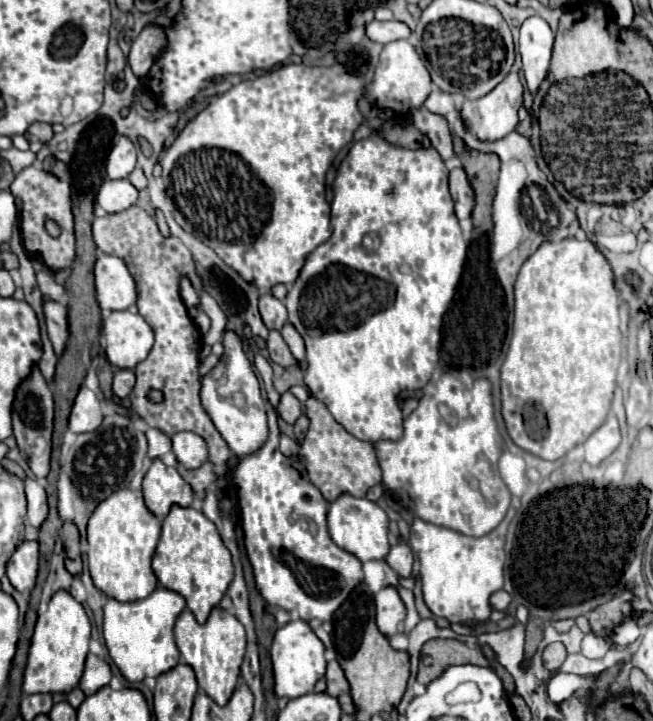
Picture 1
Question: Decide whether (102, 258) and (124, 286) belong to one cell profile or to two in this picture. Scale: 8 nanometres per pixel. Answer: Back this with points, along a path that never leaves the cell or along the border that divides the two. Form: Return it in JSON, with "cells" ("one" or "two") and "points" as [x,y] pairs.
{"cells":"one","points":[[118,271]]}

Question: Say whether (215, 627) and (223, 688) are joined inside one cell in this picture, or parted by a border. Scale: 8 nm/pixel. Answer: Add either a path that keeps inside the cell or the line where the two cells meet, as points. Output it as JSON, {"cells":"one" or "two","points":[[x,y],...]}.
{"cells":"one","points":[[211,674],[214,688]]}

